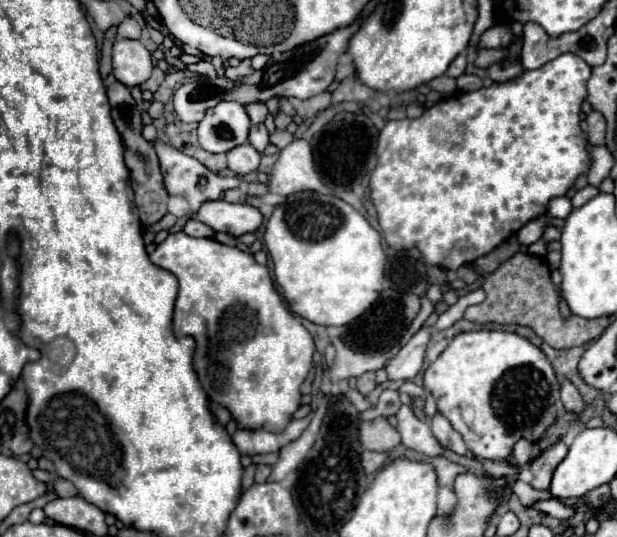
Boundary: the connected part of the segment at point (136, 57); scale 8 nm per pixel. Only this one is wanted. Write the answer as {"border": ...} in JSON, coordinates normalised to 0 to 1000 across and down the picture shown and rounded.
{"border":[[[188,76],[182,95],[182,140],[204,162],[230,158],[246,140],[243,95],[227,76]]]}

